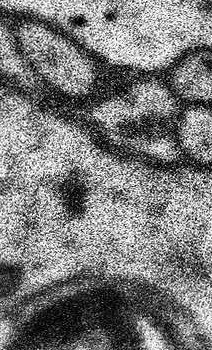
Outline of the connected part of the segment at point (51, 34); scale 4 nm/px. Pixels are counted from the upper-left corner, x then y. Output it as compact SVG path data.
M27 19L20 25L23 26L18 26L17 29L19 46L31 66L39 72L40 82L44 86L48 85L53 92L60 93L71 101L87 101L98 91L100 66L96 58L82 49L72 37L66 37L52 25L40 21Z

